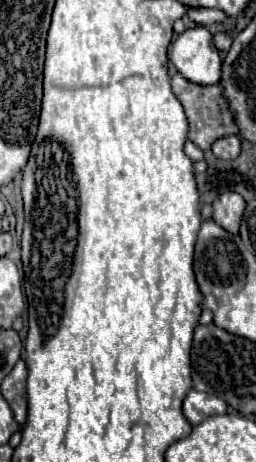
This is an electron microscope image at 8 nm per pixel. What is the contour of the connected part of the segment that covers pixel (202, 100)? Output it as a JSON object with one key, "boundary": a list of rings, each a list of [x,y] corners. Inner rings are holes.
{"boundary":[[[179,73],[173,75],[171,79],[171,89],[175,93],[175,97],[181,101],[187,119],[189,119],[189,141],[193,141],[197,147],[201,147],[203,151],[209,151],[211,145],[225,137],[225,135],[237,135],[237,125],[233,123],[233,113],[227,109],[227,101],[221,95],[221,85],[213,85],[213,87],[201,87],[195,83],[189,83],[187,79],[183,79]]]}

